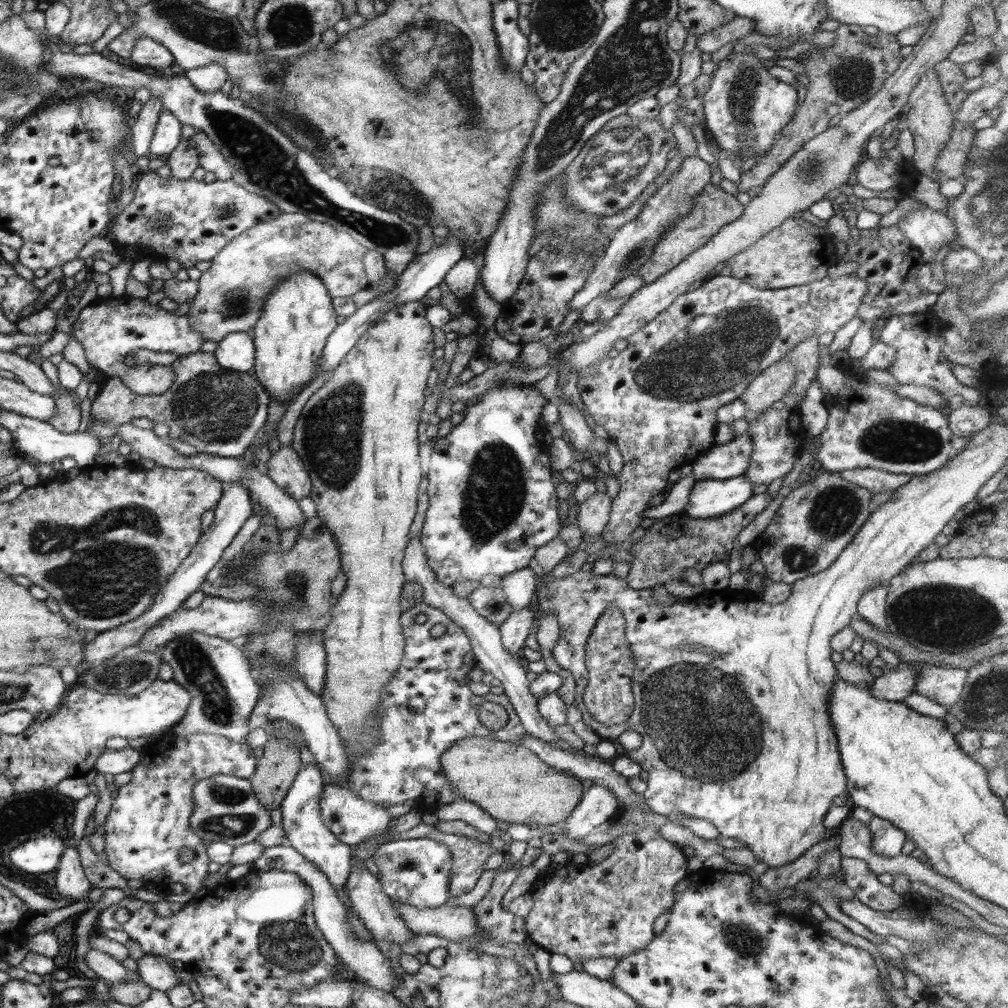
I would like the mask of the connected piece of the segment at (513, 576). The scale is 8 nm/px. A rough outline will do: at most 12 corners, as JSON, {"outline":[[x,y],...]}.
{"outline":[[530,567],[501,579],[512,610],[534,605],[539,578]]}

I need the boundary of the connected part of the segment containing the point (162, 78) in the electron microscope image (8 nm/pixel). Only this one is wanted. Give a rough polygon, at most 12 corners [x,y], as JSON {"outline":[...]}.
{"outline":[[52,47],[54,76],[147,88],[231,180],[347,232],[400,275],[418,227],[366,203],[243,96]]}

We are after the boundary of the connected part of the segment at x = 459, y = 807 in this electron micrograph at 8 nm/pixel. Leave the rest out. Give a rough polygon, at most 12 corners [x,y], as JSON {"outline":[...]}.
{"outline":[[460,798],[435,808],[439,820],[461,820],[487,834],[498,851],[501,823],[483,808]]}

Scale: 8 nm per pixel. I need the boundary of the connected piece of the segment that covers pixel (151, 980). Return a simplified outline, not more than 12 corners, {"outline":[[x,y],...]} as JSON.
{"outline":[[143,955],[137,973],[166,992],[180,981],[164,957]]}

